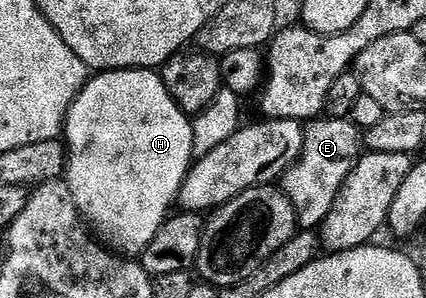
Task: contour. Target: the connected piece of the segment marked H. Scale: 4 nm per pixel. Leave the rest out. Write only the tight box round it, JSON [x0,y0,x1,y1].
[64,66,195,258]

